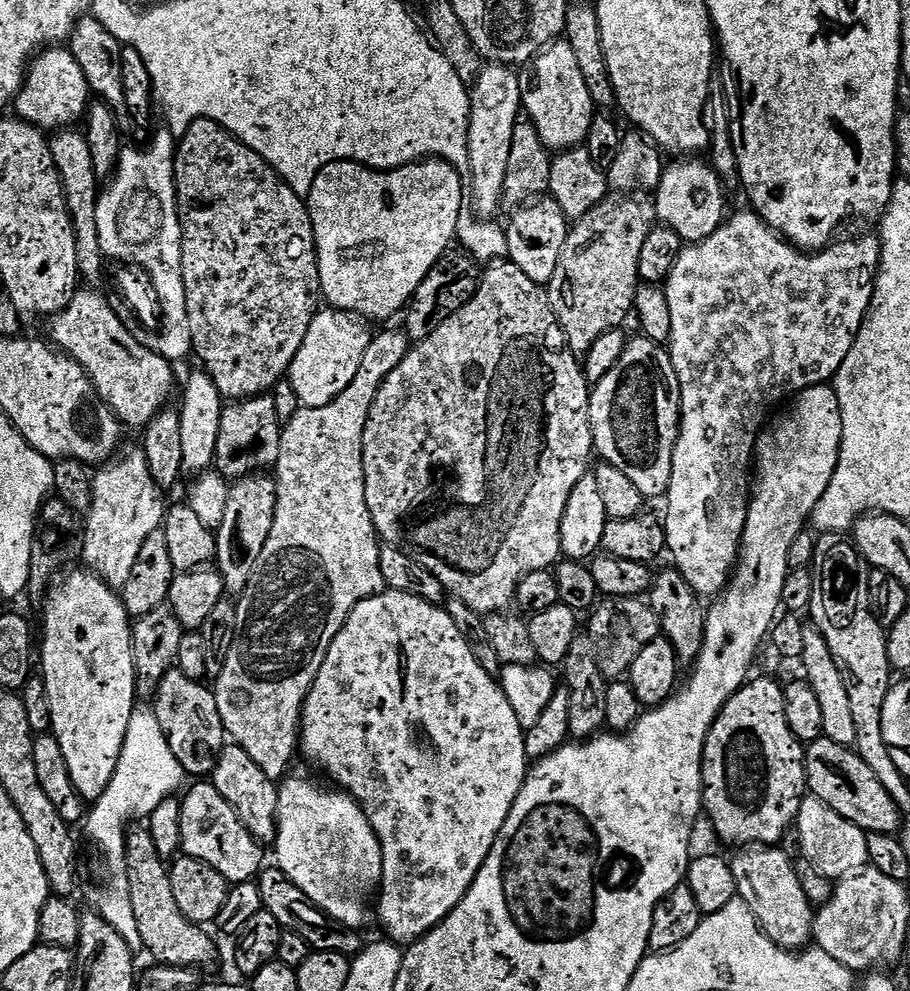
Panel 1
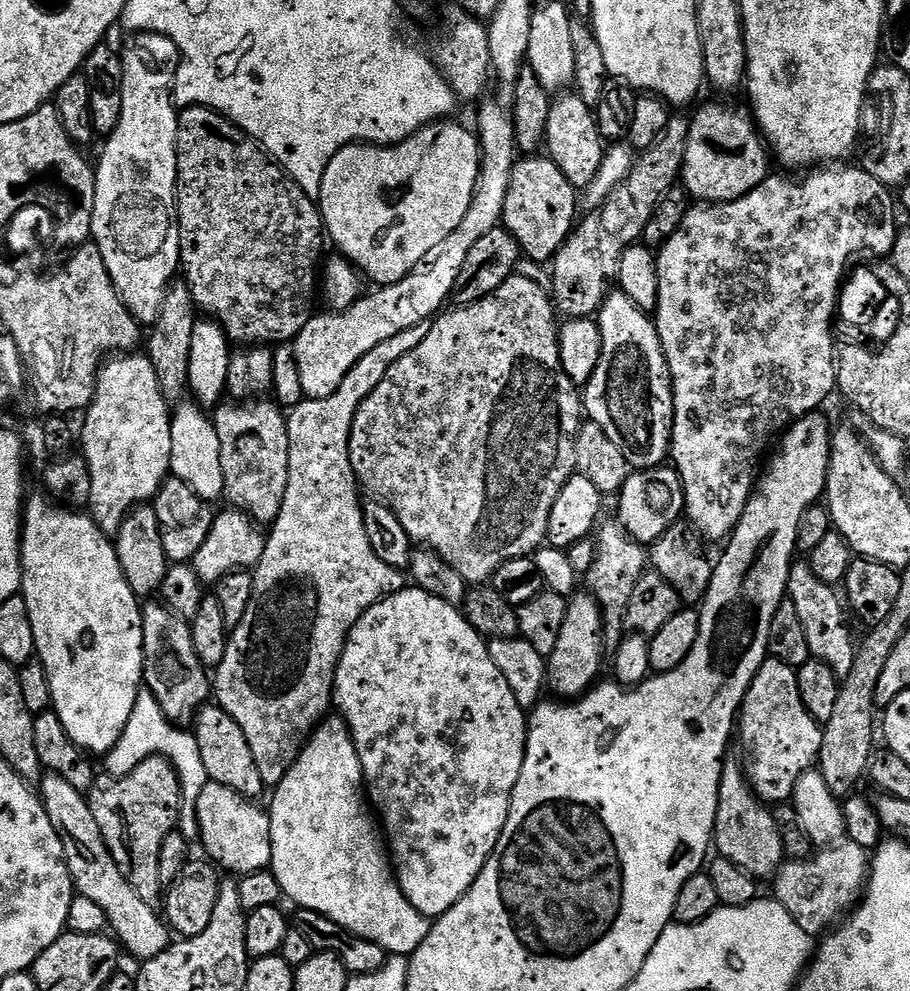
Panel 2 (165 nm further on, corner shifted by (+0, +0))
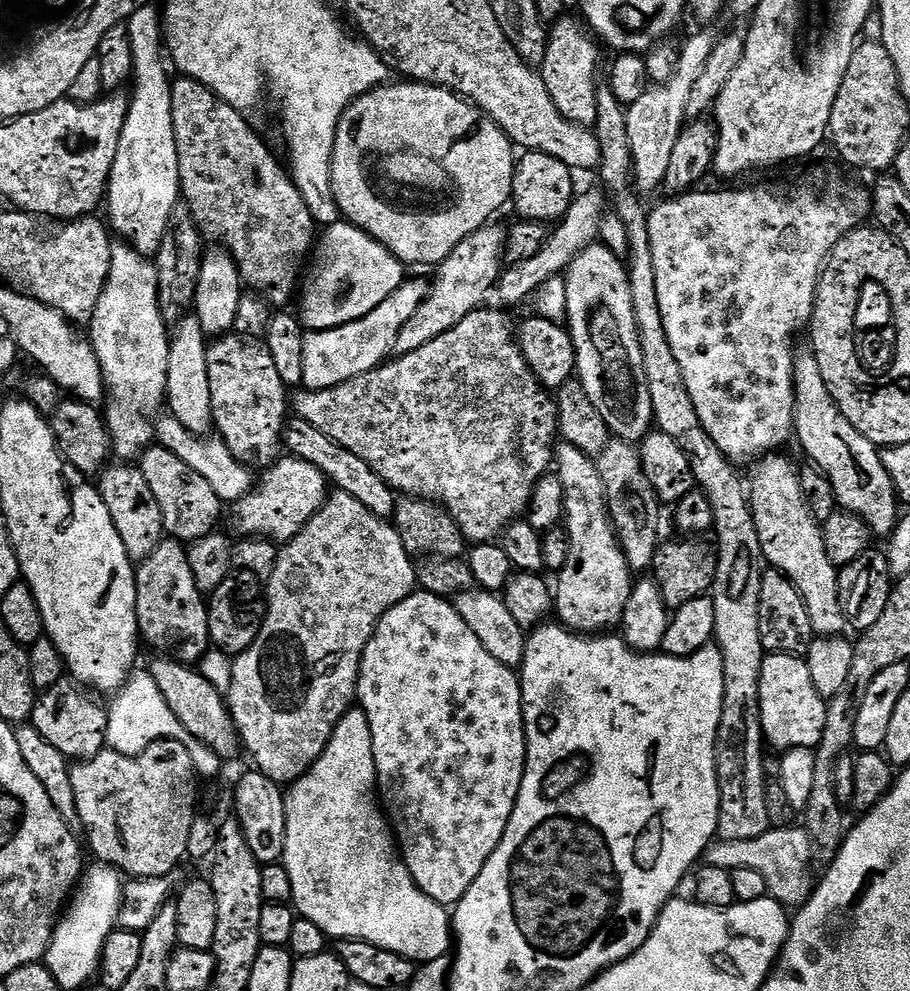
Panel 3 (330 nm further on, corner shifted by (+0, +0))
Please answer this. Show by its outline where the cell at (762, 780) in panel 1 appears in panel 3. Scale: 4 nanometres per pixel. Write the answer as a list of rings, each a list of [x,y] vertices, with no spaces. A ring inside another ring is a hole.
[[[781,652],[765,655],[760,679],[760,725],[769,745],[781,753],[792,748],[815,749],[828,721],[826,701],[814,690],[810,666],[803,656],[787,656]]]

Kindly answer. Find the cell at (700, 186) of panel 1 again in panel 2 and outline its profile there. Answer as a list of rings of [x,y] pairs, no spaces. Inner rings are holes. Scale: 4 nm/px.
[[[708,104],[691,113],[682,187],[693,201],[724,204],[742,198],[768,179],[769,149],[753,117],[745,109],[744,112],[724,104]]]

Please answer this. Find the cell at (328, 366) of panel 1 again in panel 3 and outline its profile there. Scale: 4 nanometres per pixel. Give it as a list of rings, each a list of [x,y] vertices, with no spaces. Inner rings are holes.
[[[405,279],[404,285],[382,306],[370,310],[361,320],[344,324],[340,328],[328,328],[324,332],[309,331],[304,337],[304,383],[305,389],[333,388],[347,380],[371,372],[389,359],[395,339],[414,312],[428,296],[429,281]]]

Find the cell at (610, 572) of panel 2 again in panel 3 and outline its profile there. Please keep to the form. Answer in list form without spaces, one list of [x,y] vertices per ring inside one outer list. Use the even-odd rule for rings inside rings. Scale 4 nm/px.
[[[609,439],[606,447],[595,457],[596,469],[602,478],[604,500],[608,503],[608,516],[616,531],[616,541],[628,567],[636,574],[644,574],[652,567],[652,559],[662,543],[660,537],[660,511],[662,505],[642,470],[640,454],[635,443]]]

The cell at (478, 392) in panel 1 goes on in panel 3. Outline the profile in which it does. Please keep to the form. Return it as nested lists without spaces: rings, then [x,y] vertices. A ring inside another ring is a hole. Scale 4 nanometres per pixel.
[[[480,306],[474,312],[467,314],[466,318],[462,318],[452,329],[434,338],[433,341],[426,342],[413,353],[389,359],[380,367],[373,368],[371,372],[364,372],[354,377],[353,380],[347,380],[333,388],[297,391],[294,396],[295,415],[317,427],[322,434],[326,434],[327,438],[332,439],[338,446],[345,447],[358,458],[362,458],[397,493],[404,496],[418,496],[429,502],[439,502],[448,509],[448,513],[459,526],[465,541],[476,544],[495,541],[509,524],[515,524],[527,513],[528,505],[532,502],[532,491],[536,489],[536,484],[543,476],[549,475],[553,467],[554,445],[558,440],[558,413],[553,393],[543,388],[538,378],[530,370],[516,342],[514,320],[512,324],[507,314],[509,314],[507,311],[496,306]]]

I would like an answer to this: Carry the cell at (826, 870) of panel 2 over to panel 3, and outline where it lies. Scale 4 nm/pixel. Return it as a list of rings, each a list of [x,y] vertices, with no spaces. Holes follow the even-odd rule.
[[[800,826],[786,828],[769,827],[766,834],[758,834],[758,838],[745,840],[717,839],[708,845],[706,863],[718,866],[727,872],[739,868],[758,870],[768,887],[768,896],[780,901],[785,906],[799,906],[805,904],[814,889],[814,876],[812,880],[812,856],[814,849],[808,838],[808,833]]]

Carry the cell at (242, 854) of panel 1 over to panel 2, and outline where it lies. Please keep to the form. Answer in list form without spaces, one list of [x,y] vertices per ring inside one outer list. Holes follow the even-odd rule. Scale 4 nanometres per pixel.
[[[213,780],[202,786],[202,794],[198,794],[196,821],[200,827],[199,843],[204,843],[208,851],[207,859],[225,873],[263,872],[271,865],[270,818],[267,811],[256,804],[259,803],[255,799],[238,794],[230,790],[230,786],[222,786]]]

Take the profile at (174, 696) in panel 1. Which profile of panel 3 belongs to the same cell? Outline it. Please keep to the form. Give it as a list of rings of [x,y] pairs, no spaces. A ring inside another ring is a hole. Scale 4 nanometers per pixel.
[[[161,540],[150,558],[136,568],[136,613],[143,643],[157,648],[161,657],[196,666],[210,651],[208,606],[205,593],[198,590],[190,570],[188,549],[181,541]]]

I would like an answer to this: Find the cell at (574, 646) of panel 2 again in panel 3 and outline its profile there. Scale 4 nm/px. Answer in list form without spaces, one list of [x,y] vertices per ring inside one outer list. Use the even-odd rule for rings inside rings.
[[[564,442],[555,449],[554,472],[562,482],[562,527],[568,534],[570,544],[566,566],[562,566],[555,577],[556,584],[554,580],[554,616],[572,632],[604,634],[620,624],[632,593],[634,574],[622,554],[620,543],[616,541],[616,531],[608,516],[608,503],[604,500],[604,487],[595,459]]]

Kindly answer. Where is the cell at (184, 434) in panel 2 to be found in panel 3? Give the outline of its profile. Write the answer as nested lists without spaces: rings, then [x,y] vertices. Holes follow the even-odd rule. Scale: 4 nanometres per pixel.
[[[195,314],[185,315],[170,336],[170,358],[166,370],[166,408],[186,430],[197,434],[213,431],[210,402],[210,370],[206,366],[209,341]]]

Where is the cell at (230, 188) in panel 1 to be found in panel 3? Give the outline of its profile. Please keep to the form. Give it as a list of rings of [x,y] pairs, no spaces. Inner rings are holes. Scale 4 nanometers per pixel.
[[[183,79],[172,80],[172,117],[183,203],[192,211],[201,236],[209,241],[217,240],[220,243],[217,245],[226,249],[238,266],[241,281],[253,293],[266,294],[266,300],[272,306],[287,305],[284,303],[291,298],[292,291],[293,296],[297,291],[318,240],[315,215],[306,206],[285,165],[283,168],[276,161],[275,154],[264,145],[263,138],[244,121],[247,120],[245,113],[231,108],[196,80]]]

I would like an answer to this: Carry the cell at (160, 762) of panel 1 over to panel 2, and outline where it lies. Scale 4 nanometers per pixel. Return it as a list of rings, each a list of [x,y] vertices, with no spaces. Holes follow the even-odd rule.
[[[141,690],[134,702],[134,714],[130,714],[130,722],[126,722],[126,730],[122,734],[122,738],[118,738],[118,742],[108,752],[106,757],[107,775],[117,777],[130,774],[130,770],[134,770],[144,760],[149,760],[151,756],[166,757],[180,773],[178,828],[189,837],[199,837],[200,827],[196,821],[198,794],[202,794],[202,786],[206,786],[209,779],[206,774],[206,766],[202,766],[202,754],[198,750],[198,742],[191,731],[185,730],[165,718],[154,693]]]

